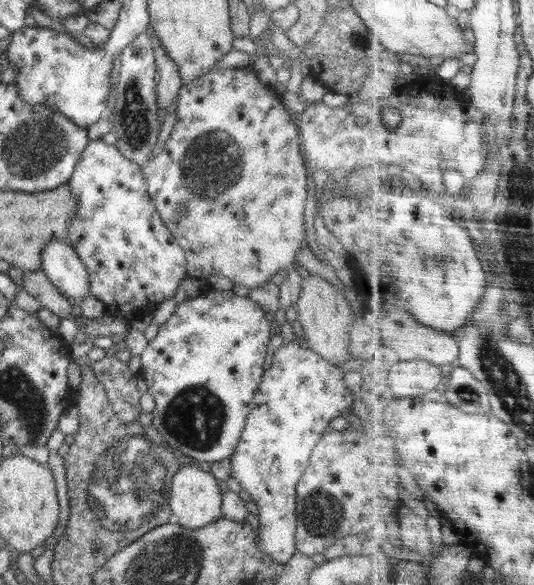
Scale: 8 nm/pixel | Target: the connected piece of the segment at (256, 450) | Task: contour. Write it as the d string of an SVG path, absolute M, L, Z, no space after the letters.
M300 339L283 343L274 354L274 361L261 378L254 393L245 428L239 445L228 458L231 462L231 477L236 478L257 504L259 511L258 543L265 558L271 563L286 564L297 552L296 530L296 484L307 466L313 449L317 447L330 427L339 424L340 418L353 418L367 406L357 399L345 384L340 366L331 364L311 349L302 348Z

